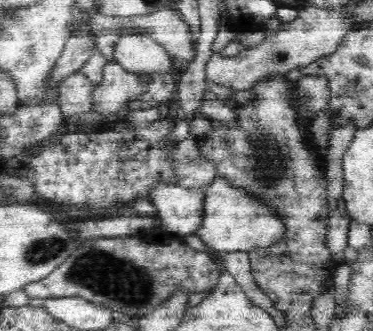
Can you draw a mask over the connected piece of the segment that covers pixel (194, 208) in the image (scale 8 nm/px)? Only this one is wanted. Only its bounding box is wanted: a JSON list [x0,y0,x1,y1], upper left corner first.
[151,185,206,237]

